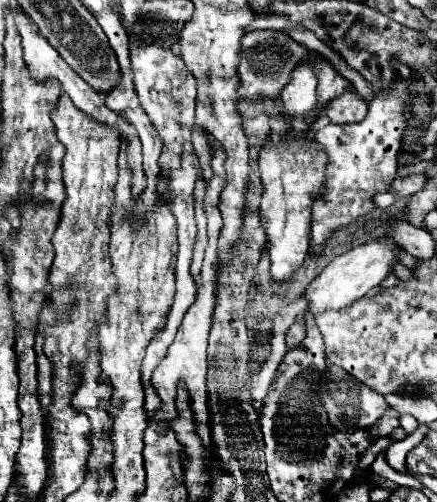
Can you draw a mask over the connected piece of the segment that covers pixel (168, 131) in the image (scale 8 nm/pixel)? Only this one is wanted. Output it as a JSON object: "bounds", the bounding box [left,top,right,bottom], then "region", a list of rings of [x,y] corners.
{"bounds":[131,43,201,415],"region":[[[155,43],[145,45],[145,47],[137,47],[137,45],[133,47],[131,45],[131,69],[135,75],[135,89],[137,89],[139,101],[141,101],[143,109],[147,111],[147,115],[149,115],[153,127],[157,129],[159,137],[163,139],[163,153],[161,153],[159,163],[161,163],[163,175],[167,175],[167,187],[161,187],[161,189],[167,189],[167,193],[169,193],[167,199],[171,201],[169,207],[175,215],[177,237],[179,237],[179,257],[177,257],[177,265],[175,265],[175,275],[177,275],[175,301],[173,301],[173,307],[171,307],[169,317],[167,317],[167,327],[163,331],[159,331],[157,337],[153,337],[153,343],[147,347],[147,355],[143,359],[143,369],[141,369],[141,379],[143,379],[143,387],[145,387],[145,411],[147,411],[147,415],[153,415],[155,407],[159,407],[161,401],[151,389],[151,383],[149,383],[151,371],[165,357],[167,347],[171,345],[187,307],[195,301],[195,291],[197,291],[193,275],[189,273],[191,259],[193,259],[195,235],[197,235],[193,189],[195,189],[195,181],[199,179],[199,173],[201,173],[199,159],[197,159],[193,143],[191,143],[191,131],[193,131],[193,121],[195,121],[197,85],[195,85],[195,77],[187,71],[181,57],[175,57],[169,49],[159,47]]]}

